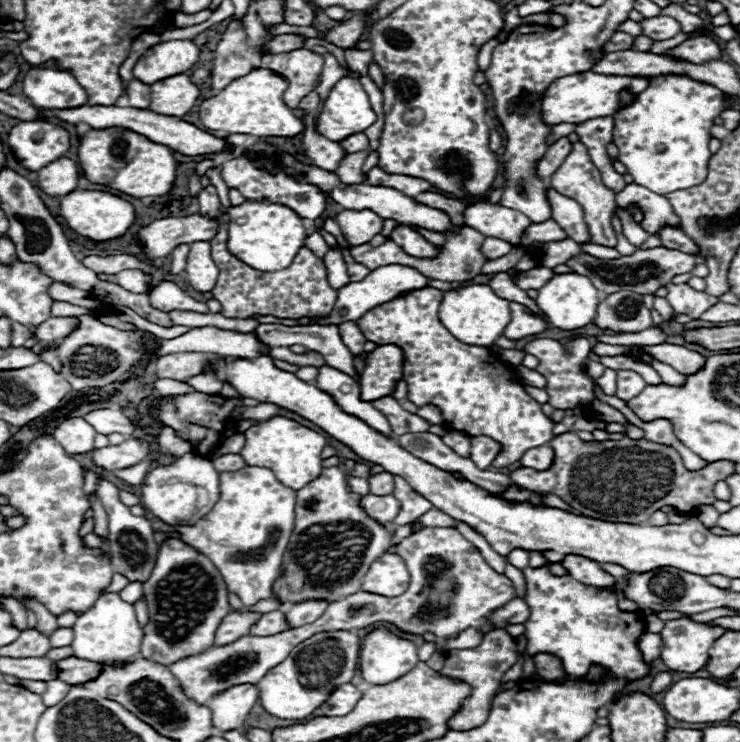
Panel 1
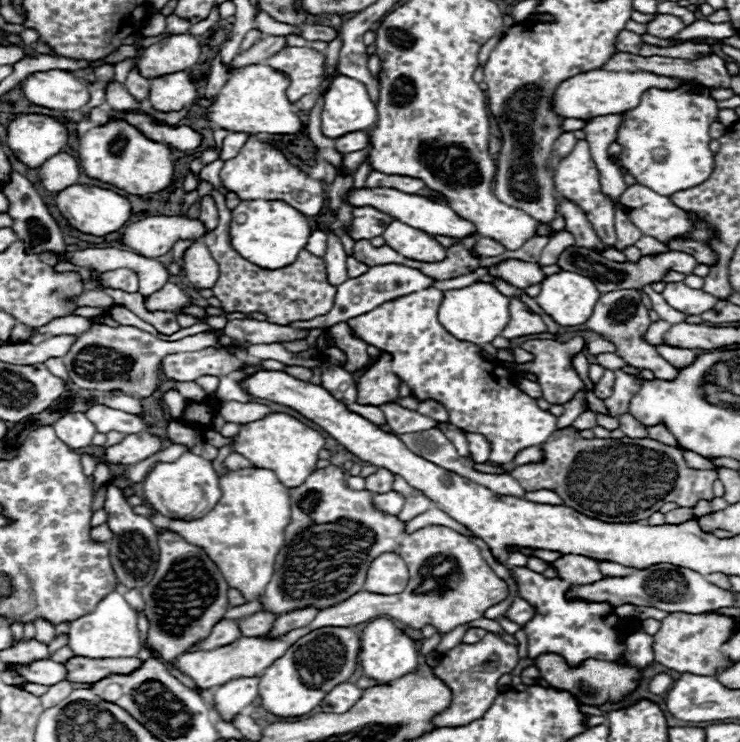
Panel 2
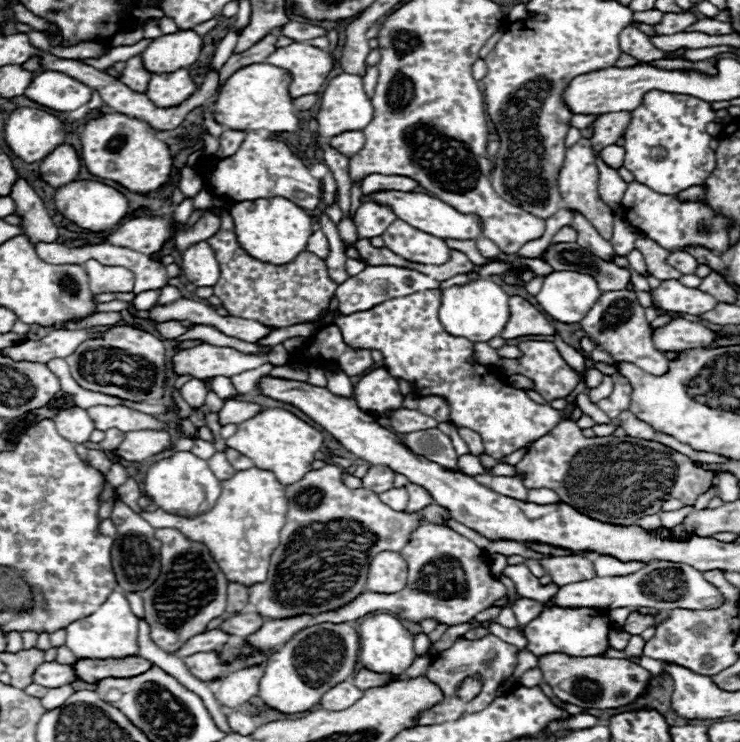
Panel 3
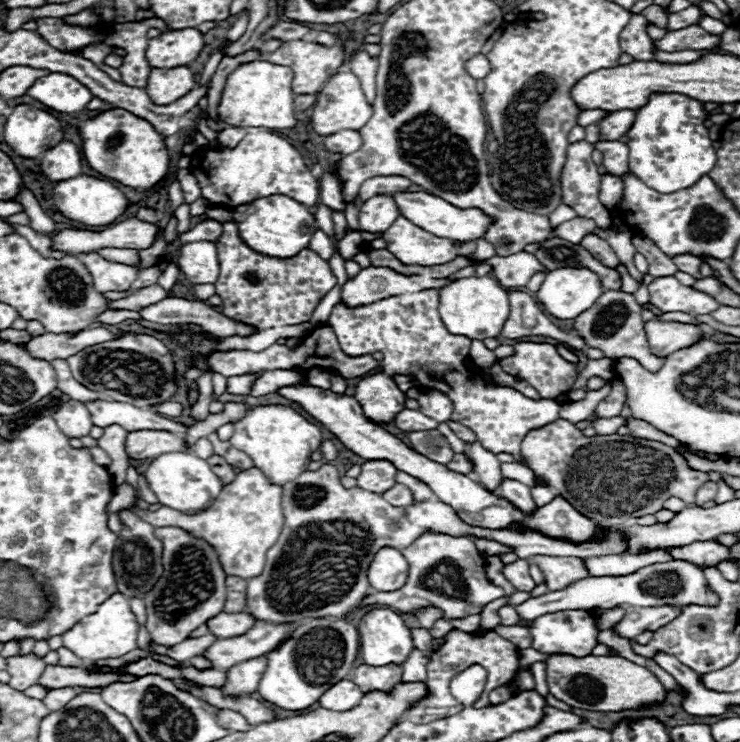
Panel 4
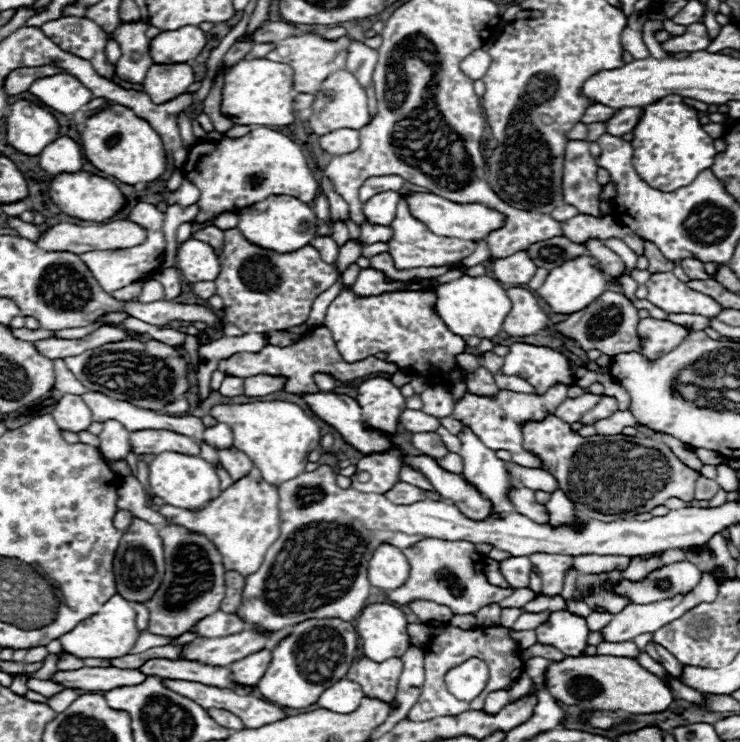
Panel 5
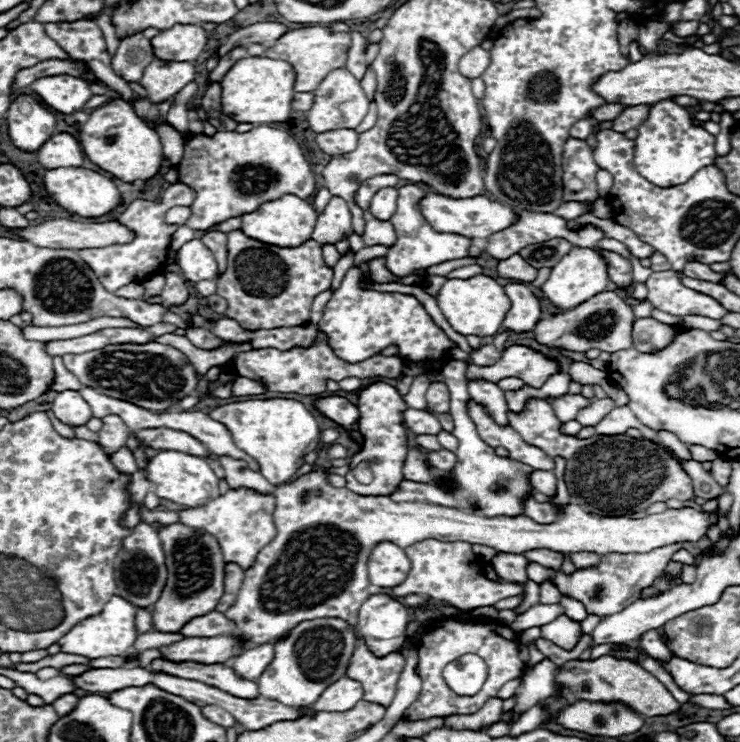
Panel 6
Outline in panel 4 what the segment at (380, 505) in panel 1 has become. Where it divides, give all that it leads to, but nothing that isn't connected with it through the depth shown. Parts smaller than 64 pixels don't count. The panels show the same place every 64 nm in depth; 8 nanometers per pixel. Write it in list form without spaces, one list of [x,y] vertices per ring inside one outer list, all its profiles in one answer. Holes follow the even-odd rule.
[[[402,484],[392,486],[388,492],[382,494],[382,498],[384,498],[386,502],[394,504],[396,508],[400,508],[400,506],[410,506],[410,502],[412,502],[412,494],[410,494],[410,490],[408,490],[406,486],[402,486]]]

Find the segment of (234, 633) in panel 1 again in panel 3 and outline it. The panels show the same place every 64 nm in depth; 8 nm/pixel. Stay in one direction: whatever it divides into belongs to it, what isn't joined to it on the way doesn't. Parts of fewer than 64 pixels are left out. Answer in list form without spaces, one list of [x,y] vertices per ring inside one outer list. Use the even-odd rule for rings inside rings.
[[[214,628],[214,630],[210,630],[210,632],[204,632],[202,636],[194,636],[194,640],[186,642],[186,644],[176,652],[176,656],[184,658],[184,656],[190,656],[190,654],[196,654],[196,652],[212,652],[212,650],[224,646],[228,640],[230,640],[230,634],[222,632],[220,628]]]

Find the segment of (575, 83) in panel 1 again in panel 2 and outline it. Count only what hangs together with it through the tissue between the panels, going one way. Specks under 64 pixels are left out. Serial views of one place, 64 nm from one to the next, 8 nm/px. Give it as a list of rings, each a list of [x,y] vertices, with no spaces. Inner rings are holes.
[[[590,70],[576,74],[568,80],[564,80],[552,100],[552,112],[562,118],[578,118],[578,120],[590,120],[596,116],[606,114],[622,114],[630,108],[636,108],[640,102],[640,96],[648,88],[676,88],[682,80],[670,78],[670,76],[658,76],[652,72],[606,72],[606,70]]]

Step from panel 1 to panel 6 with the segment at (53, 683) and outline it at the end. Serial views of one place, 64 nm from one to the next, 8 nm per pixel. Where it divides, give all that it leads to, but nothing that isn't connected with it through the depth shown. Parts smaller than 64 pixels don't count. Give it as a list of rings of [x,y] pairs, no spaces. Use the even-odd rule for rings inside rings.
[[[64,694],[64,696],[56,698],[56,700],[52,702],[52,706],[54,706],[54,710],[56,710],[60,716],[64,716],[64,714],[68,714],[68,712],[76,706],[76,702],[78,702],[78,696],[76,696],[76,694]]]

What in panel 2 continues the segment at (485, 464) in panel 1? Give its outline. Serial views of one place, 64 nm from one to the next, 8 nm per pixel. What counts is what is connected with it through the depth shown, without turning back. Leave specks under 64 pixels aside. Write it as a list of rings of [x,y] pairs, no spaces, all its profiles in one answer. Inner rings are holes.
[[[466,432],[466,438],[468,438],[468,444],[470,444],[470,458],[478,464],[486,464],[488,458],[490,458],[490,444],[484,436],[478,436],[478,434],[472,434],[472,432]]]

